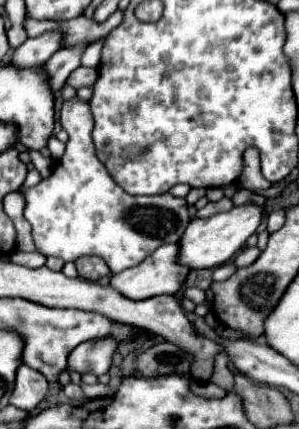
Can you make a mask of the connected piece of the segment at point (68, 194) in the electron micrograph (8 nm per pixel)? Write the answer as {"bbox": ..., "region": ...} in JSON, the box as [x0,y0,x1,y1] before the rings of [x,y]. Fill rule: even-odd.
{"bbox":[22,95,190,275],"region":[[[78,95],[64,101],[60,123],[70,135],[70,141],[66,143],[66,153],[62,155],[60,161],[56,161],[54,173],[48,179],[40,181],[32,189],[22,191],[22,195],[26,197],[24,219],[32,225],[32,237],[34,237],[38,251],[44,257],[60,257],[64,261],[76,261],[78,257],[84,257],[84,255],[98,255],[106,261],[112,275],[116,275],[124,269],[130,269],[130,267],[142,263],[142,259],[146,259],[160,245],[178,243],[190,223],[186,199],[174,197],[170,193],[160,193],[160,195],[152,195],[152,197],[134,197],[134,195],[126,193],[108,175],[106,167],[98,161],[98,157],[94,153],[94,143],[92,143],[94,121],[92,121],[88,101],[82,101]]]}

